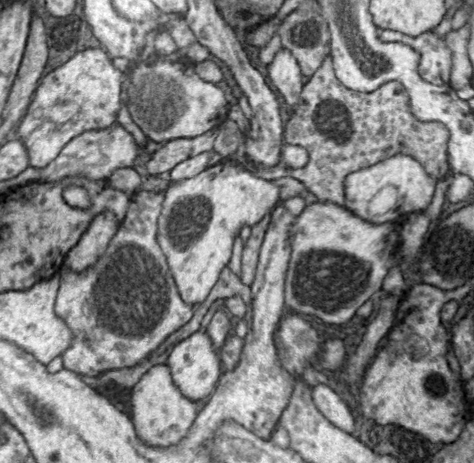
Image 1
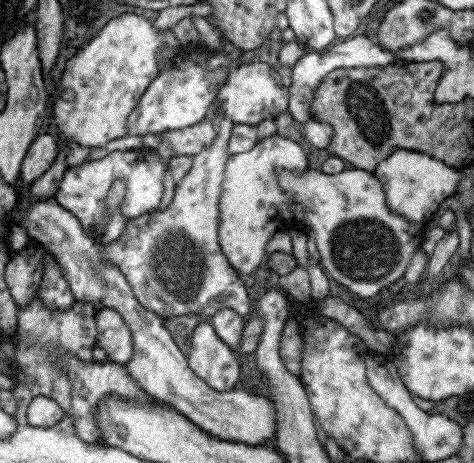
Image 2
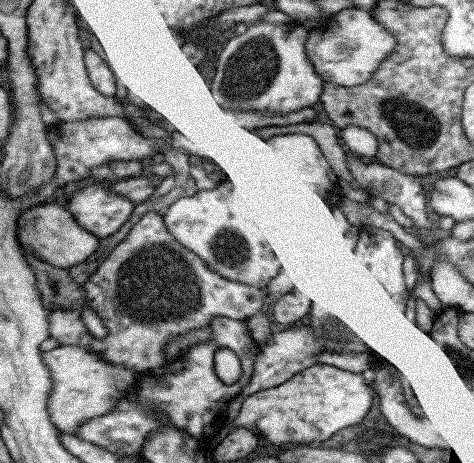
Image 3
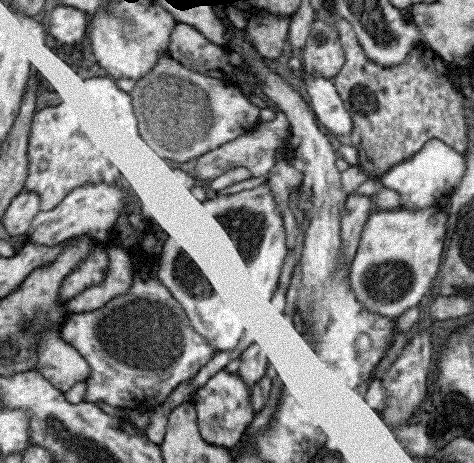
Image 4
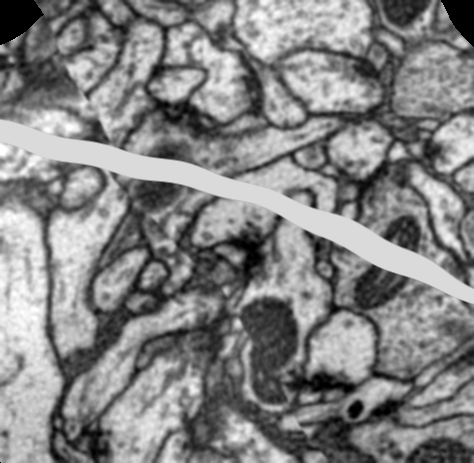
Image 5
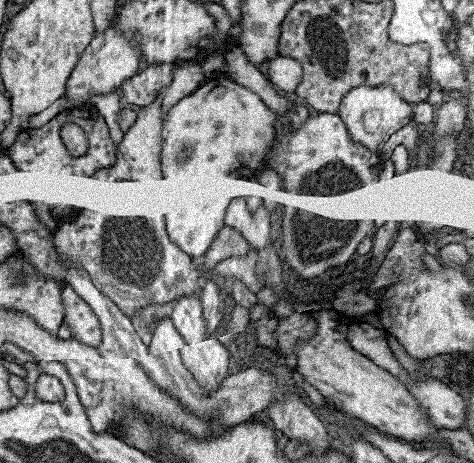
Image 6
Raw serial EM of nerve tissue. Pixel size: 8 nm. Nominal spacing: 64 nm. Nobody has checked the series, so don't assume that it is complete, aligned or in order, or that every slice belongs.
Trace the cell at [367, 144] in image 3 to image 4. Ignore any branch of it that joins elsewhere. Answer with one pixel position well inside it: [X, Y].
[350, 155]

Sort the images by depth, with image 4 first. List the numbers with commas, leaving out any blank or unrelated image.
4, 1, 3, 6, 2, 5

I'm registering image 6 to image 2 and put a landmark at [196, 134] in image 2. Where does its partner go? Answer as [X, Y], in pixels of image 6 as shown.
[138, 81]

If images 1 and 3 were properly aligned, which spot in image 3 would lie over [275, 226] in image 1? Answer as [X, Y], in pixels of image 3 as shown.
[273, 120]

